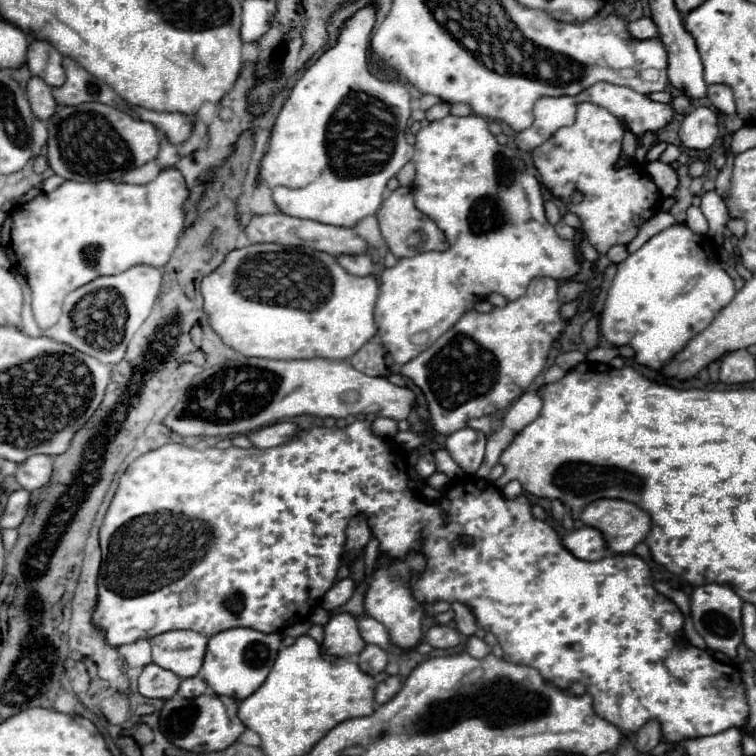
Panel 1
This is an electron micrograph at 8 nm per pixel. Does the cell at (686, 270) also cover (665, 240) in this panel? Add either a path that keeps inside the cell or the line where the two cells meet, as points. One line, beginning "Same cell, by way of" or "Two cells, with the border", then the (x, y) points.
Same cell, by way of (678, 267)

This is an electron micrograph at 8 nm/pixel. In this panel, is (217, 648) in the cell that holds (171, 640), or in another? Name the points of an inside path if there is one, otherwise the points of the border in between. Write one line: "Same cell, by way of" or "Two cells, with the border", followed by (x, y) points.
Two cells, with the border (198, 675), (204, 662), (208, 638)

